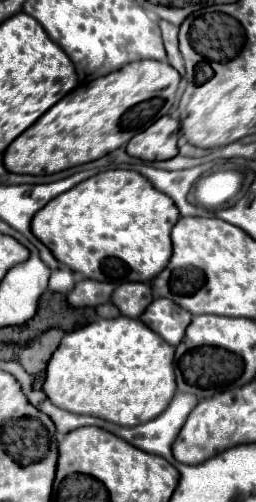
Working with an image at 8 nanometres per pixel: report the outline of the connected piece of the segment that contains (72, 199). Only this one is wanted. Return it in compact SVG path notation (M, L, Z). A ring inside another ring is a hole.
M107 170L41 208L33 220L33 234L61 264L89 280L149 282L169 264L169 234L177 220L179 210L173 200L155 190L139 172Z

